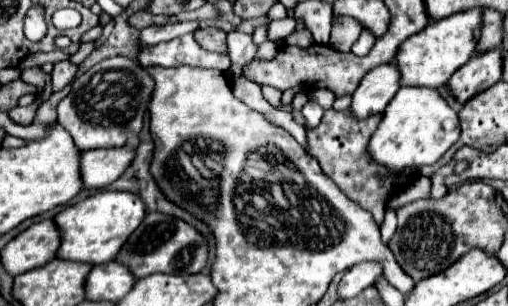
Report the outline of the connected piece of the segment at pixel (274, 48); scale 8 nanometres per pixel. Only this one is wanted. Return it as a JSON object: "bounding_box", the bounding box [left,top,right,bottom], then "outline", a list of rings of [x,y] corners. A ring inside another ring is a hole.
{"bounding_box":[256,41,279,60],"outline":[[[265,41],[259,45],[256,58],[260,60],[273,59],[277,55],[279,49],[279,46],[275,44],[275,42]]]}

